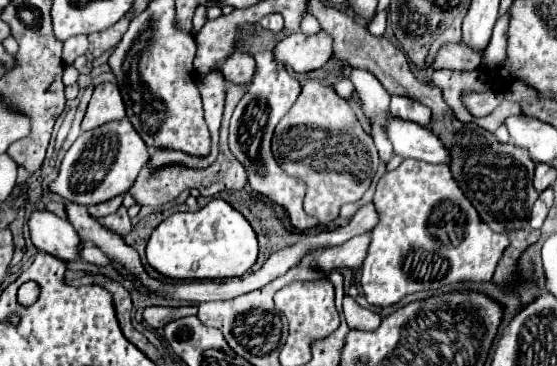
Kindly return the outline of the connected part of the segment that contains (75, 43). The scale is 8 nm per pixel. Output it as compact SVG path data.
M81 35L81 37L71 37L69 41L65 41L63 45L63 61L67 65L71 65L79 55L83 55L87 51L89 43L87 43L87 37Z

